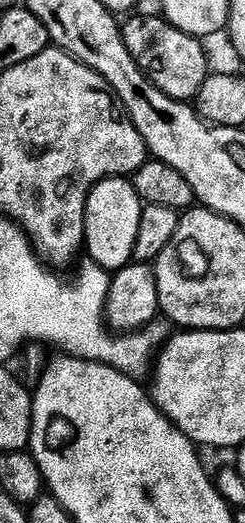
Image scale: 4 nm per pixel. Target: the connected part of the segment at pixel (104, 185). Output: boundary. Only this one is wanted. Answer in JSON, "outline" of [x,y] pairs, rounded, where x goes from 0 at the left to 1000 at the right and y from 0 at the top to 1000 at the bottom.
{"outline":[[[469,337],[392,348],[367,358],[347,388],[335,453],[347,484],[367,484],[363,499],[453,520],[535,507],[547,493],[547,463],[563,455],[563,430],[580,424],[588,398],[543,346]]]}

